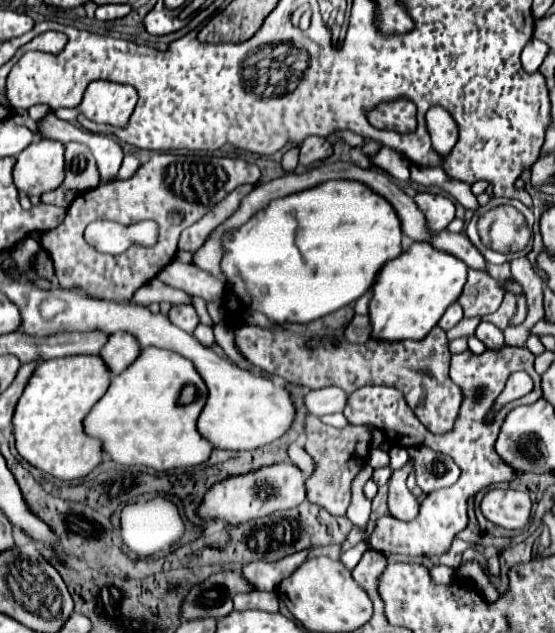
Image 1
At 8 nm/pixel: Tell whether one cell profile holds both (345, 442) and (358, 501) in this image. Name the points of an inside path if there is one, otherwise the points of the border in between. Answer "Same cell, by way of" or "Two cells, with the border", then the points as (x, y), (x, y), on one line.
Two cells, with the border (347, 517), (347, 511), (352, 499), (352, 482), (367, 464)

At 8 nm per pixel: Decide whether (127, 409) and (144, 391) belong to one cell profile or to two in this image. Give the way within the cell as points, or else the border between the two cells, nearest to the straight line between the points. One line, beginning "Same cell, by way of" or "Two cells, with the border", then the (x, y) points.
Same cell, by way of (134, 400)

